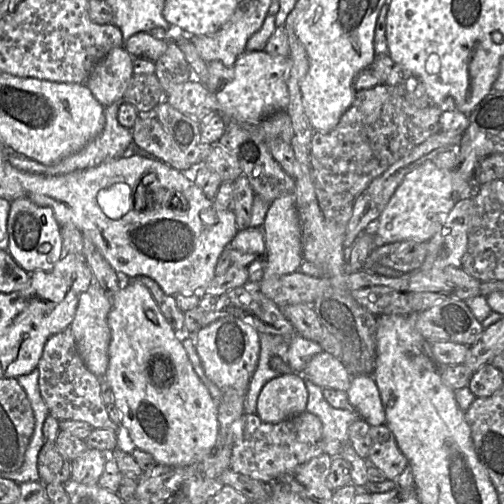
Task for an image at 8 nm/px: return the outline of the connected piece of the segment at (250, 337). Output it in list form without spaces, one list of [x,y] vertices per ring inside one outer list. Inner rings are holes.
[[[223,317],[195,334],[196,351],[206,377],[223,393],[229,388],[247,391],[259,356],[259,332],[235,317]]]

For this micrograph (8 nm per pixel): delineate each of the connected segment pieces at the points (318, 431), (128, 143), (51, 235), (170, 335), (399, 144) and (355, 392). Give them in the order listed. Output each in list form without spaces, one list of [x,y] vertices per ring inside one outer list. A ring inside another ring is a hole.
[[[307,410],[277,424],[265,423],[256,414],[244,413],[233,424],[233,434],[229,469],[264,483],[274,483],[282,473],[324,453],[322,422]]]
[[[116,102],[104,108],[105,125],[102,132],[97,137],[91,140],[78,152],[67,156],[66,158],[53,165],[41,164],[20,153],[15,152],[7,146],[3,146],[2,152],[9,160],[10,164],[15,168],[21,171],[43,175],[63,175],[77,170],[85,170],[98,166],[108,160],[116,159],[118,157],[126,155],[133,150],[134,145],[132,142],[132,130],[123,127],[118,122],[118,110],[121,103],[122,102]]]
[[[27,198],[15,199],[10,202],[7,219],[6,251],[28,273],[51,271],[64,254],[60,229],[51,208],[38,206]]]
[[[127,283],[123,285],[124,286],[119,291],[111,296],[112,307],[107,319],[111,331],[111,340],[108,349],[109,364],[105,375],[103,378],[100,378],[107,381],[113,392],[113,404],[120,411],[120,426],[126,431],[126,436],[134,445],[134,447],[149,453],[157,464],[169,466],[187,466],[195,462],[202,461],[216,444],[219,433],[218,403],[196,374],[183,344],[177,338],[175,331],[161,313],[149,289],[140,283]],[[155,357],[162,357],[165,359],[166,377],[163,377],[163,381],[159,385],[156,385],[151,381],[148,372],[149,366],[152,368],[152,365],[150,364]]]
[[[385,84],[358,91],[352,105],[342,115],[338,125],[329,133],[314,132],[311,141],[310,161],[314,176],[329,194],[350,194],[357,199],[391,165],[423,143],[430,136],[441,132],[440,116],[443,108],[431,105],[419,109],[404,97],[404,89]]]
[[[362,374],[352,377],[347,394],[351,408],[370,426],[386,424],[385,409],[372,375]]]

